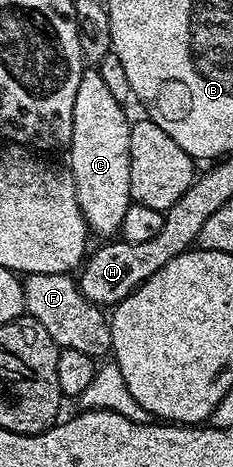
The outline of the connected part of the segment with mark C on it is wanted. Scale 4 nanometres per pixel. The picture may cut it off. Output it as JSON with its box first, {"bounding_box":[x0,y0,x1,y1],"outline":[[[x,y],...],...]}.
{"bounding_box":[68,68,132,237],"outline":[[[85,68],[76,89],[68,169],[74,177],[77,201],[80,203],[87,228],[93,234],[95,232],[104,235],[103,237],[112,237],[119,232],[124,214],[132,204],[130,199],[132,123],[124,109],[125,106],[114,99],[112,91],[105,86],[97,68]]]}

